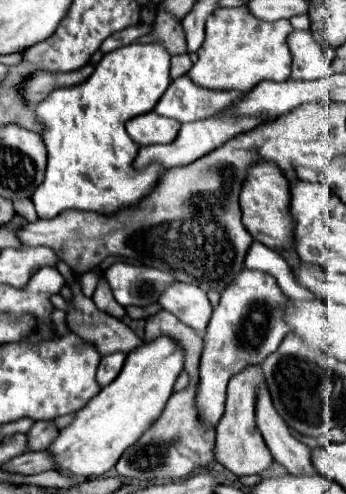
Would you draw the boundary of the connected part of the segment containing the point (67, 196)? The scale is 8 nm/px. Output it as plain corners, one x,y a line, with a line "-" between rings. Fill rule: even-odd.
130,44
104,54
102,60
96,64
94,72
84,82
66,88
56,88
44,98
44,102
36,104
34,114
36,120
42,124
42,138
48,148
46,178
32,194
38,218
54,218
70,208
114,214
128,204
134,206
140,198
144,198
152,190
162,170
158,164
150,164
150,168
144,170
132,168
138,144
134,144
126,134
124,122
152,110
154,104
164,94
164,90
168,88
168,84
170,84
170,56
168,52
164,52
164,44

